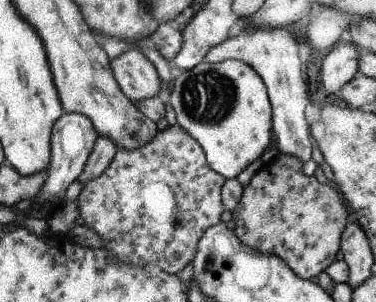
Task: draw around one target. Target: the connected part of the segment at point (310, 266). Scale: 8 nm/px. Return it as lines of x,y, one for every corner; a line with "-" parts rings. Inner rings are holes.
272,151
260,169
251,177
242,192
239,204
232,210
239,242
252,251
275,255
302,279
313,280
336,261
340,238
347,222
347,204
341,202
339,190
331,183
321,183
315,175
303,173
304,162
295,155

